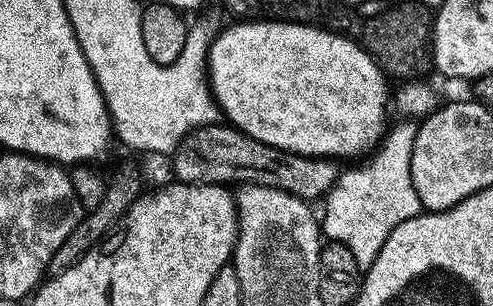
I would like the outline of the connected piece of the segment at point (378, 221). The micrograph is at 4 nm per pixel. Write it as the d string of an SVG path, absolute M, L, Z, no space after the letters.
M413 121L397 122L401 123L388 128L387 134L364 160L366 163L362 167L342 170L338 174L335 185L323 199L325 219L323 215L319 226L324 238L343 244L362 269L372 265L387 237L391 237L391 233L403 225L403 221L423 211L411 181L412 146L415 145L418 124Z

